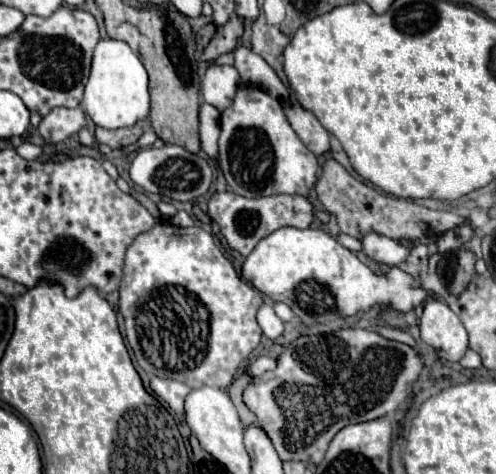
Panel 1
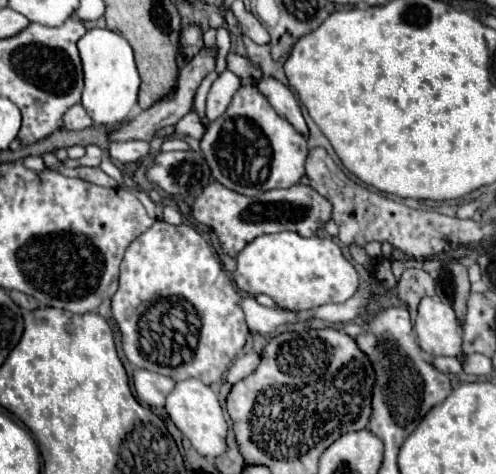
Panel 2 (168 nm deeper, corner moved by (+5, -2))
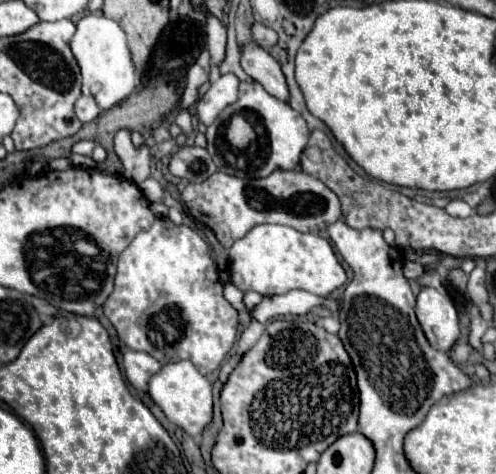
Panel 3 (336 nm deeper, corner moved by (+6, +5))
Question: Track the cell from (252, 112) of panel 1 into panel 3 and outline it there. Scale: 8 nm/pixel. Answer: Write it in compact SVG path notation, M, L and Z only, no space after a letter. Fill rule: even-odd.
M257 81L239 85L239 99L233 105L227 105L223 113L207 127L207 151L213 157L213 163L219 171L241 177L241 179L257 179L267 177L275 169L295 169L299 165L299 157L307 145L309 129L305 119L285 101L269 95ZM239 113L247 119L251 129L255 131L255 139L245 147L237 147L227 139L227 129L231 117Z

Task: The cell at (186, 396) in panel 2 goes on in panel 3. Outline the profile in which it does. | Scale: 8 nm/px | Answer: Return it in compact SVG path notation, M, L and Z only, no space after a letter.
M175 361L165 363L151 379L149 379L149 397L155 401L155 405L161 407L161 411L167 415L167 419L181 427L191 437L201 435L207 423L213 419L213 399L211 399L211 383L205 375L201 375L191 361Z

